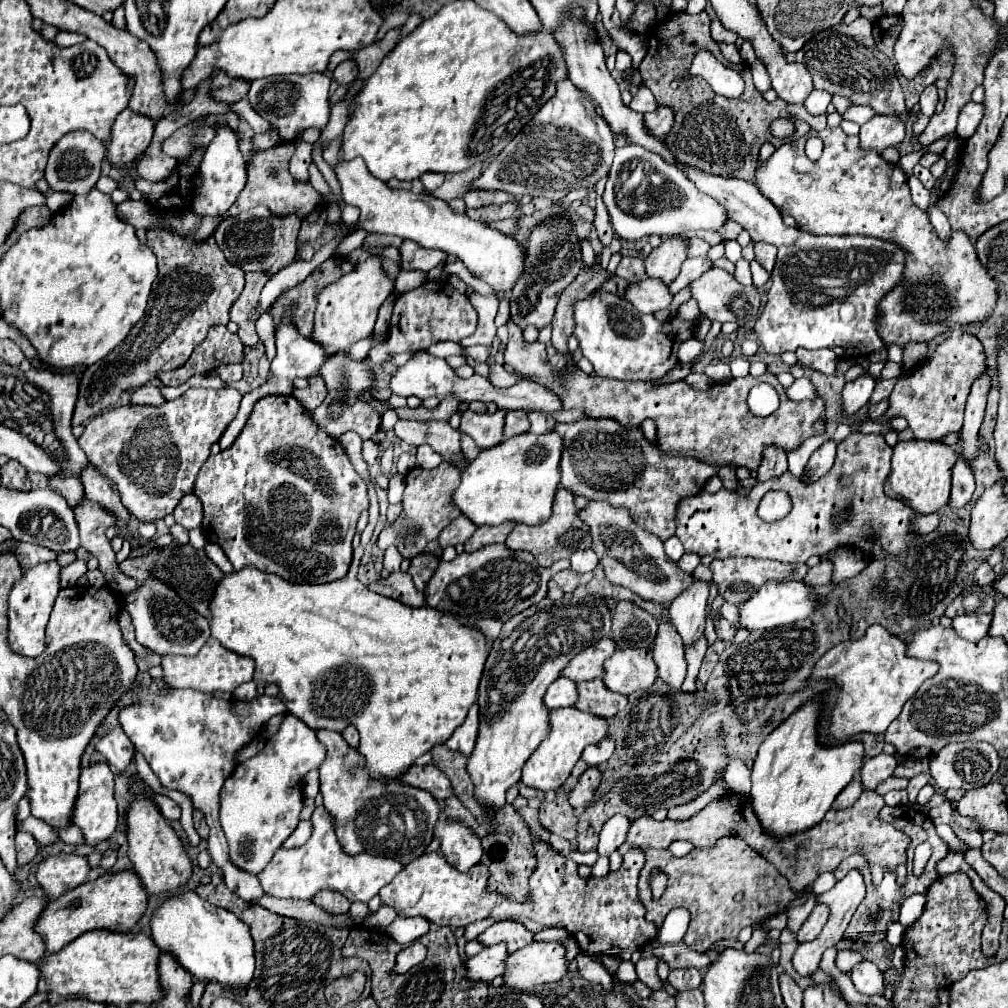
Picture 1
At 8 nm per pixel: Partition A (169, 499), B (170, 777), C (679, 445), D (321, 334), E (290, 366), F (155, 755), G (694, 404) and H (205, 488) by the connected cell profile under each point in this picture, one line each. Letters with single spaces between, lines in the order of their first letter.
A
B F
C G
D
E
H

